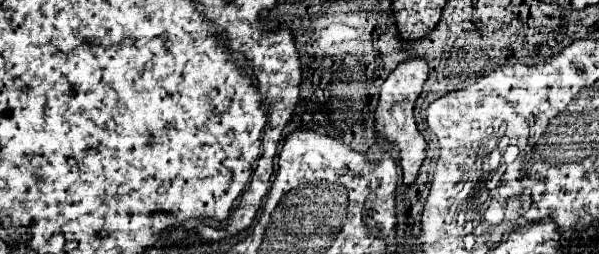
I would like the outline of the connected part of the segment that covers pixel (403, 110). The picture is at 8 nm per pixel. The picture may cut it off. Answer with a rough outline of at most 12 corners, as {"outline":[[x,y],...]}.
{"outline":[[423,59],[383,83],[375,135],[399,149],[405,187],[415,183],[427,141],[413,107],[427,81]]}

